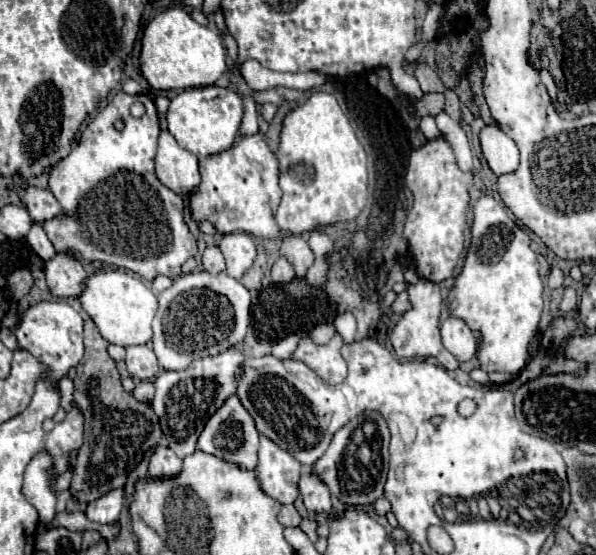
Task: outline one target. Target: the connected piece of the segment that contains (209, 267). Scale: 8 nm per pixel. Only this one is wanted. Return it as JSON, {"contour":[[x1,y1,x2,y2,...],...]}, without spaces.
{"contour":[[207,246,203,252,203,268,211,274,219,274,225,270,225,258,219,250,219,246]]}

